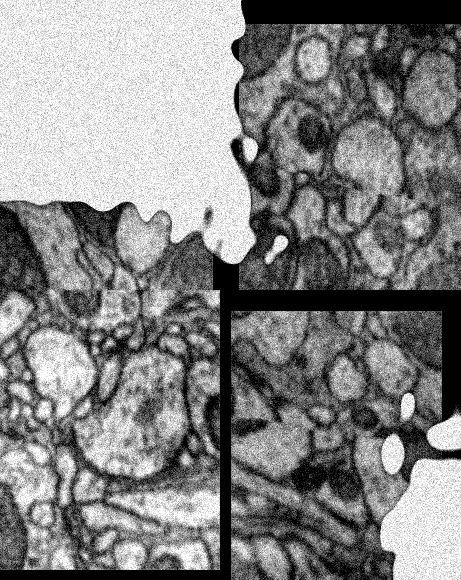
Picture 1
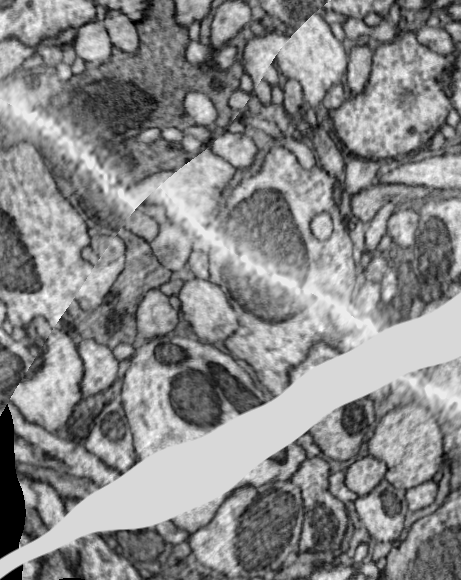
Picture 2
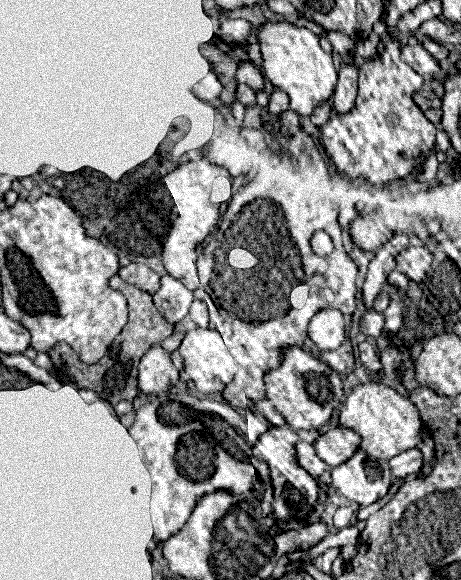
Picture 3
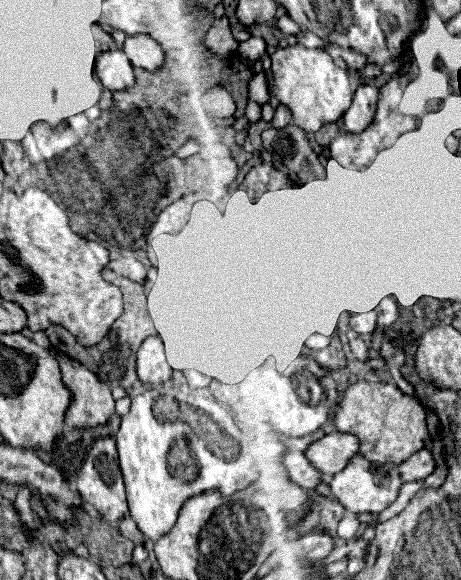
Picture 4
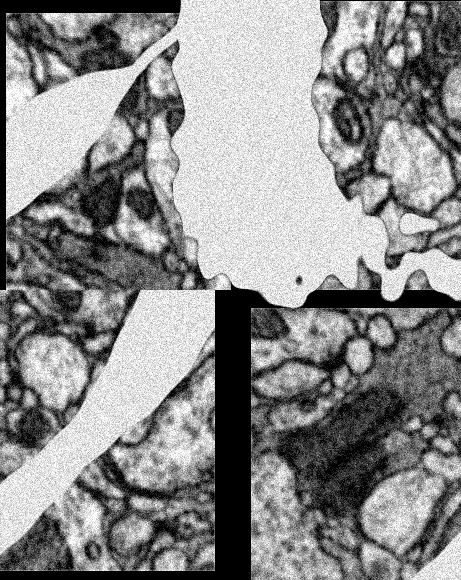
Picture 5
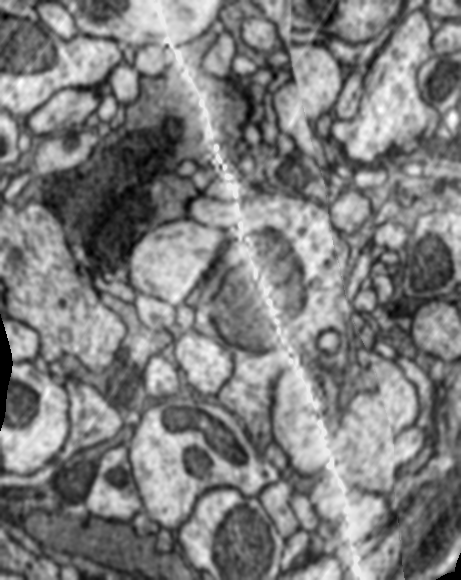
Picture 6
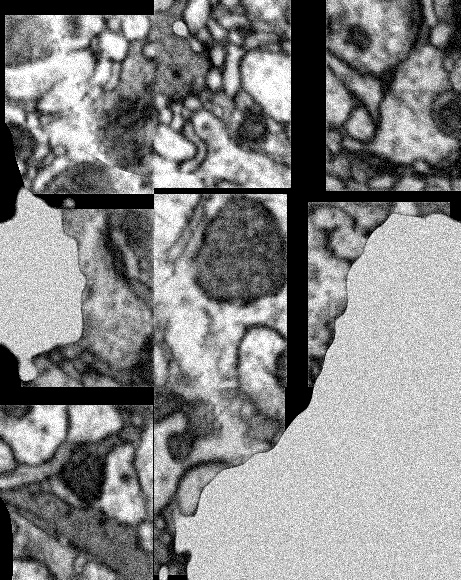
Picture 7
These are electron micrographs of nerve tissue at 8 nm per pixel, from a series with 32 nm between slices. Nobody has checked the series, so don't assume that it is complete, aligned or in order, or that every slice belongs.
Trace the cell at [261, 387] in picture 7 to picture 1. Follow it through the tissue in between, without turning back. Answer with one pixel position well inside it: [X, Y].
[299, 138]

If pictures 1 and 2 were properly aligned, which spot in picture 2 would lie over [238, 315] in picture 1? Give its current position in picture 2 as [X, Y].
[33, 293]

